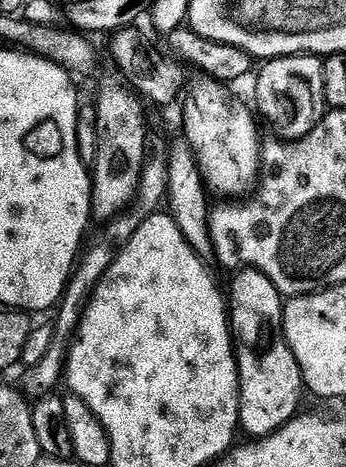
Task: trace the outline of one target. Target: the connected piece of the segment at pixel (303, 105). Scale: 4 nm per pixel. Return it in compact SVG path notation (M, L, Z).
M282 55L280 59L270 59L256 76L257 107L255 111L274 131L281 141L296 141L307 137L319 118L317 99L313 96L313 87L319 89L322 85L321 69L323 63L315 55Z

